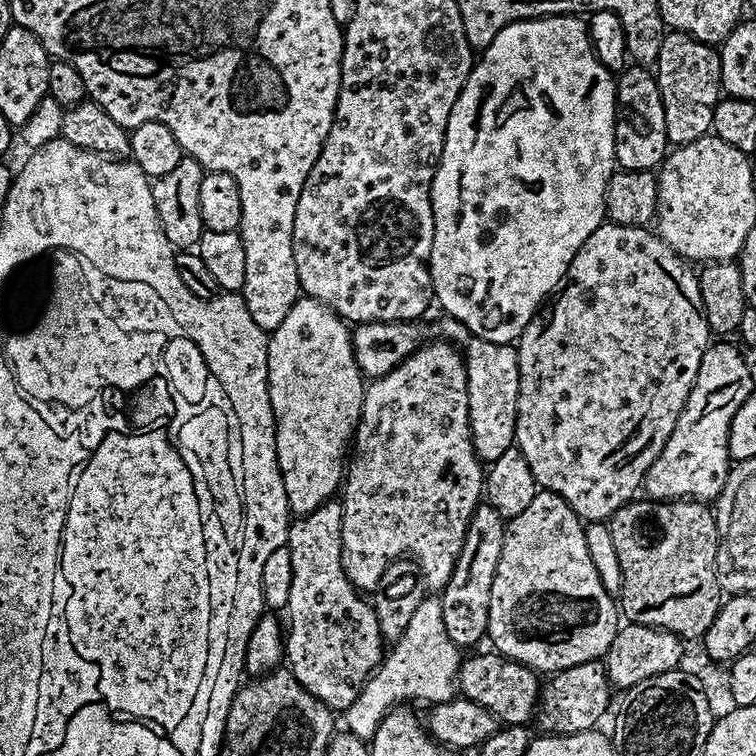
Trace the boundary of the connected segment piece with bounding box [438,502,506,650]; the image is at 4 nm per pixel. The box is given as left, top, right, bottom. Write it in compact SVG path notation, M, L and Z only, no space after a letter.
M487 502L476 505L470 524L466 526L466 538L462 542L462 550L458 550L458 558L454 562L454 570L439 593L442 622L446 632L461 649L467 650L471 644L482 641L488 634L490 618L490 586L494 586L494 574L498 570L498 558L502 558L502 542L506 527L505 517L494 510Z

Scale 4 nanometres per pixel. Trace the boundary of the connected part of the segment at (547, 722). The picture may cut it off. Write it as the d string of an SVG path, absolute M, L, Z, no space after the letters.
M591 660L564 668L561 672L551 673L543 681L535 707L535 723L540 723L548 734L569 736L572 732L587 732L605 719L604 711L612 695L614 692L608 683L603 663Z

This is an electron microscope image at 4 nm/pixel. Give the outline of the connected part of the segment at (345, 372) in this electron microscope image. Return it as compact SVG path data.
M298 299L282 324L268 336L268 393L276 419L276 457L288 507L297 517L316 511L320 505L331 501L335 490L337 493L341 487L346 475L346 453L360 422L365 387L365 377L355 362L349 325L320 301Z

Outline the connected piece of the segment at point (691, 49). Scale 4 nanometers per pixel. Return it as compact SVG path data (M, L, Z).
M669 31L656 59L654 75L662 94L669 145L689 144L709 135L716 103L722 98L719 51L711 44L695 40L690 34Z

